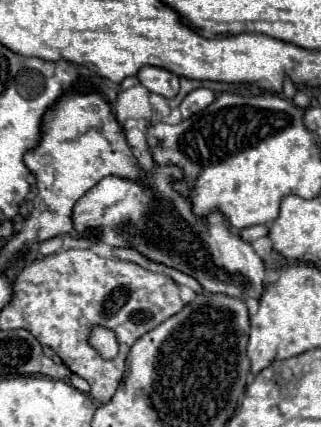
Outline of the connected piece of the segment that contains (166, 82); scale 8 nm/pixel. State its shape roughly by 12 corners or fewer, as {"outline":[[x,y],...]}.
{"outline":[[142,67],[138,79],[148,91],[176,97],[178,77],[160,67]]}

